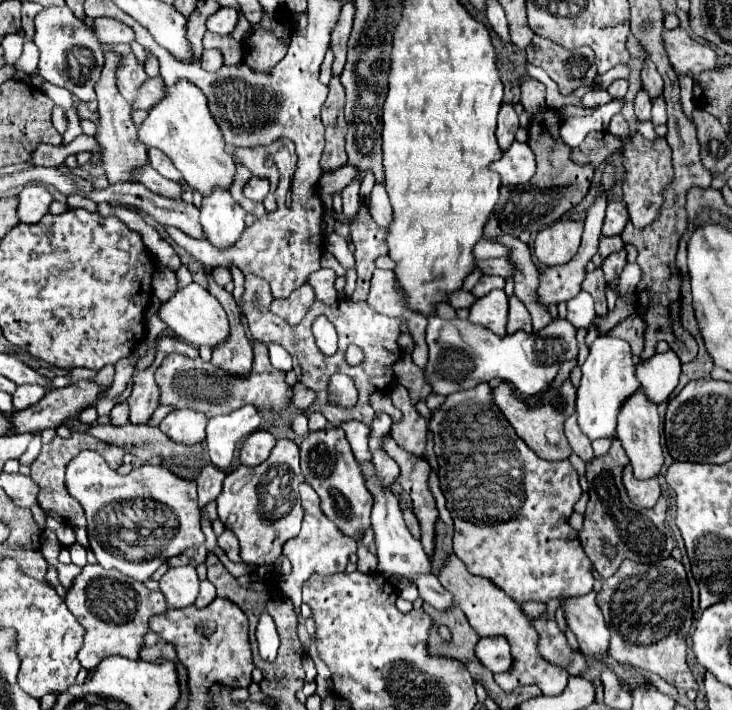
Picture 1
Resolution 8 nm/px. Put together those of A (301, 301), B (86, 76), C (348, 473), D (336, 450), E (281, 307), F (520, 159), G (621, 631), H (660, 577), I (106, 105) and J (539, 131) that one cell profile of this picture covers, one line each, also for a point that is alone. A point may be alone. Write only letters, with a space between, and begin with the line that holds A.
A E
B
C D
F
G H
I
J

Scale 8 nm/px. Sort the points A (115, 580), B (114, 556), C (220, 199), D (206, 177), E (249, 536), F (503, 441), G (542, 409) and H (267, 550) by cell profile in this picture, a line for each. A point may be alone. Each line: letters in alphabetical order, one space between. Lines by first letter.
A
B
C
D
E H
F
G

